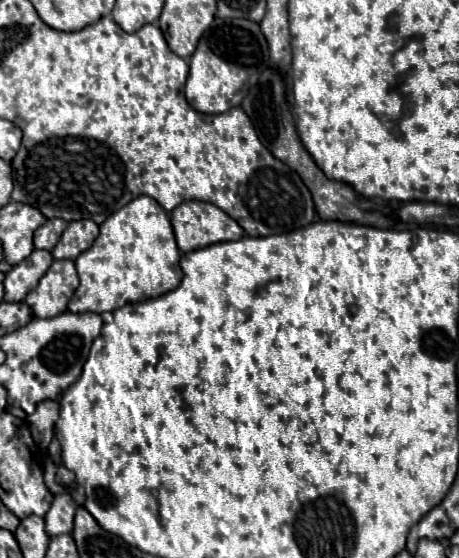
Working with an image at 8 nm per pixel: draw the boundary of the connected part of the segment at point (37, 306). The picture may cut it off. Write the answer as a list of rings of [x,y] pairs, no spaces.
[[[54,260],[38,286],[28,292],[26,304],[38,318],[52,318],[66,310],[68,300],[78,288],[78,272],[72,260]]]

